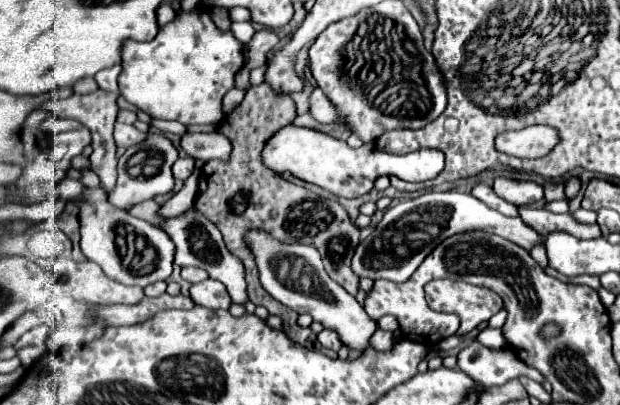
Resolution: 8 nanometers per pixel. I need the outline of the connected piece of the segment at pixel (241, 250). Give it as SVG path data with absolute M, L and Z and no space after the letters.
M268 84L254 86L246 92L242 104L232 110L218 126L218 132L224 134L232 142L232 154L230 160L210 160L202 168L200 184L198 184L198 196L196 206L198 210L216 224L216 228L222 232L224 244L228 250L240 258L244 264L246 272L246 284L248 284L248 300L254 302L256 306L264 306L270 314L280 316L284 320L284 332L294 340L300 342L302 346L308 346L310 350L322 350L322 354L330 358L338 358L336 352L326 350L324 346L318 344L316 334L312 336L310 328L298 326L298 314L288 310L284 304L276 302L262 286L258 280L258 270L252 258L252 252L244 244L244 234L250 228L262 228L268 230L274 238L280 238L282 242L300 242L300 244L310 244L316 246L316 250L322 252L324 256L324 266L326 272L342 286L346 288L352 296L358 294L360 282L358 278L350 272L350 258L360 244L360 228L356 222L348 216L342 204L330 198L320 198L306 186L292 184L284 180L278 172L268 168L262 162L262 150L266 142L276 134L280 128L292 124L296 118L296 104L292 98L276 98L272 94L272 88Z

